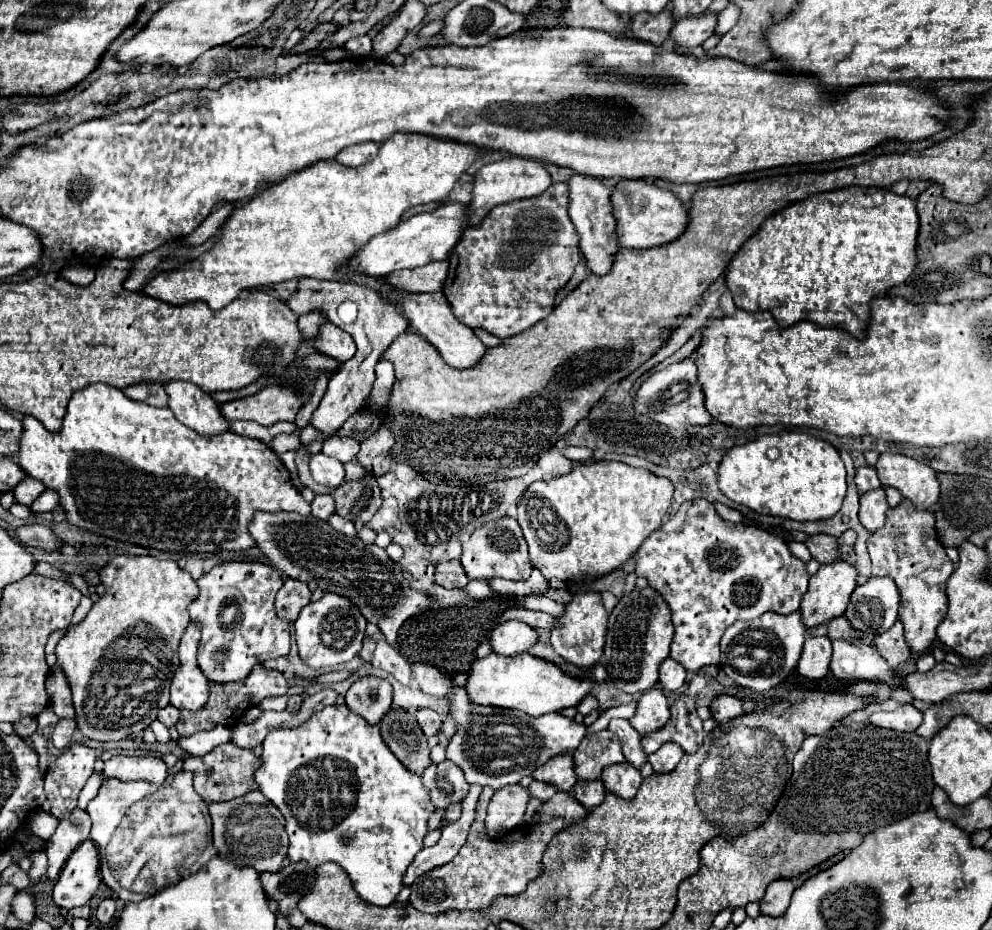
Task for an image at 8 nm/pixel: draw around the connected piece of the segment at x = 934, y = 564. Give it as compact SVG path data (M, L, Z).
M904 499L896 509L890 509L886 515L886 525L878 529L870 539L868 539L868 553L872 559L872 575L878 577L890 577L898 589L900 589L900 621L904 623L904 637L912 653L928 653L934 639L936 639L936 627L946 615L948 599L946 599L946 581L954 571L952 561L946 557L944 547L940 545L936 537L936 525L934 525L934 515L930 511L916 511L914 505Z

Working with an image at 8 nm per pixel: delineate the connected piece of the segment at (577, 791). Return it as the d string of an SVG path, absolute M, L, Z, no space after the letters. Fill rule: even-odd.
M590 781L590 783L576 783L574 785L574 797L578 799L580 805L584 805L586 811L598 807L604 797L606 797L606 789L602 785L602 781Z

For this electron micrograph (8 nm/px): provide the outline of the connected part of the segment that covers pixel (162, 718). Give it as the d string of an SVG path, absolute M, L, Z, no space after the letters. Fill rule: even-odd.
M172 705L160 709L160 713L158 713L158 721L164 723L166 727L174 727L178 723L178 719L180 719L180 711L176 707L172 707Z

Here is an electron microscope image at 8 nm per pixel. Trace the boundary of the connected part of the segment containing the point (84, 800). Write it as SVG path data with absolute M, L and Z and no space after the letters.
M94 773L88 781L86 781L82 791L80 791L77 799L77 807L85 810L89 801L98 795L98 789L102 785L102 777L98 773Z

